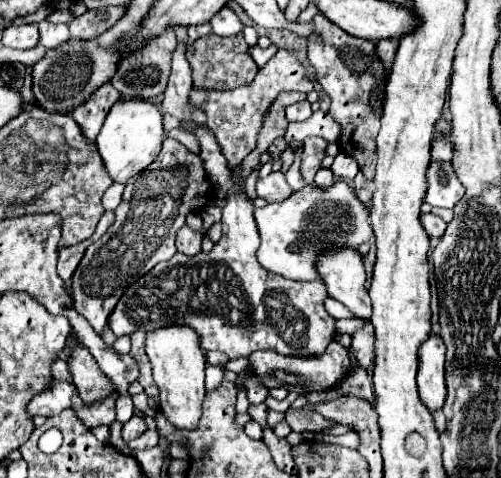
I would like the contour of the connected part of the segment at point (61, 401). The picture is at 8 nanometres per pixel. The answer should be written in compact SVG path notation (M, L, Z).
M54 381L54 391L48 391L46 395L36 395L30 401L28 413L30 415L44 415L44 417L54 417L62 413L64 409L70 407L72 395L76 387L68 381Z

